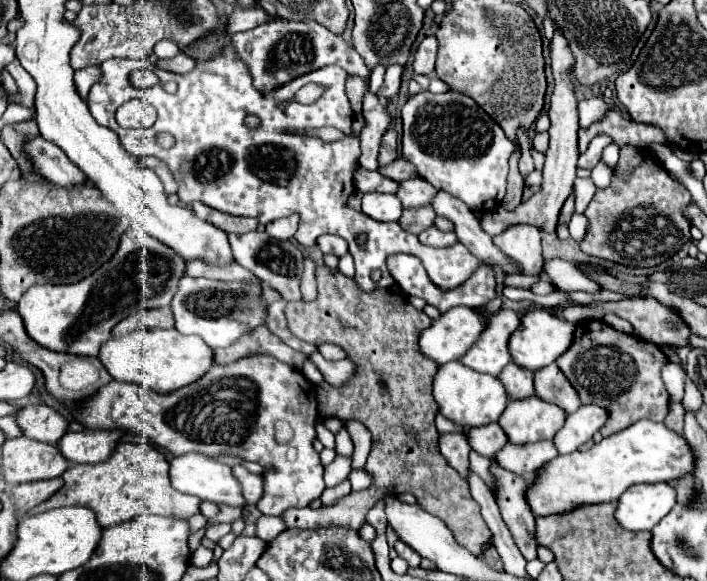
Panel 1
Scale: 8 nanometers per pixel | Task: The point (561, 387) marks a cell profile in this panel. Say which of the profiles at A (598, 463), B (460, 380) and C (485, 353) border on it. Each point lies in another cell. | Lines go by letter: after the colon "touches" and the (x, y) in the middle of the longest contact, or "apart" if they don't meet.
A: apart
B: apart
C: apart

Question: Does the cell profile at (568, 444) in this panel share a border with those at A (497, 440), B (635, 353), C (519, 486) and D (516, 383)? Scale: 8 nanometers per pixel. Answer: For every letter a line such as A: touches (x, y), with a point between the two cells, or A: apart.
A: apart
B: touches (599, 407)
C: apart
D: apart

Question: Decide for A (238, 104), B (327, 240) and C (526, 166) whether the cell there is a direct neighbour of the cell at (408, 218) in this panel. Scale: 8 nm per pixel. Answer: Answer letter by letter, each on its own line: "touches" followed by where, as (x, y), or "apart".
A: touches (404, 229)
B: apart
C: apart

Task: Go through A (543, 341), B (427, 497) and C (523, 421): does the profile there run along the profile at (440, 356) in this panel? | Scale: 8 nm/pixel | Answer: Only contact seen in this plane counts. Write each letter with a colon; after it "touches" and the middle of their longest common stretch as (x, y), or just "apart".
A: apart
B: touches (420, 351)
C: apart

